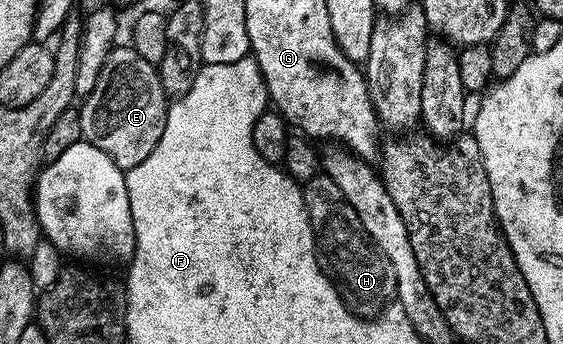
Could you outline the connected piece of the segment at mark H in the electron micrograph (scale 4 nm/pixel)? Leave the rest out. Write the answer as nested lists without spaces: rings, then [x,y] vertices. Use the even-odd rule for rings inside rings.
[[[319,173],[304,184],[303,190],[321,270],[332,281],[341,294],[341,300],[354,315],[380,315],[390,306],[397,293],[395,269],[391,269],[391,261],[387,261],[385,254],[369,242],[355,209],[347,201],[347,197],[343,197],[343,189],[339,189],[339,185],[335,185],[329,175]]]

